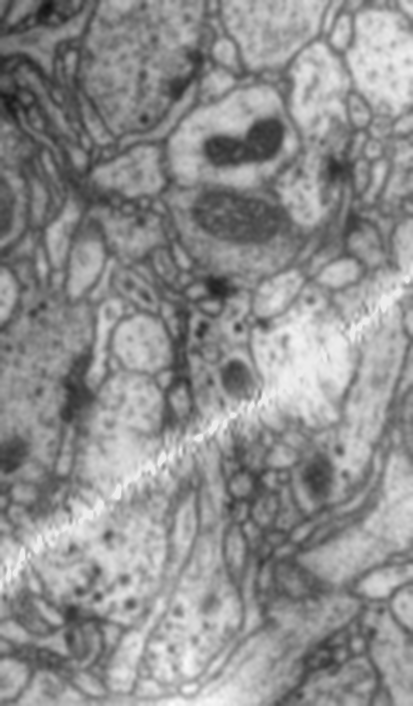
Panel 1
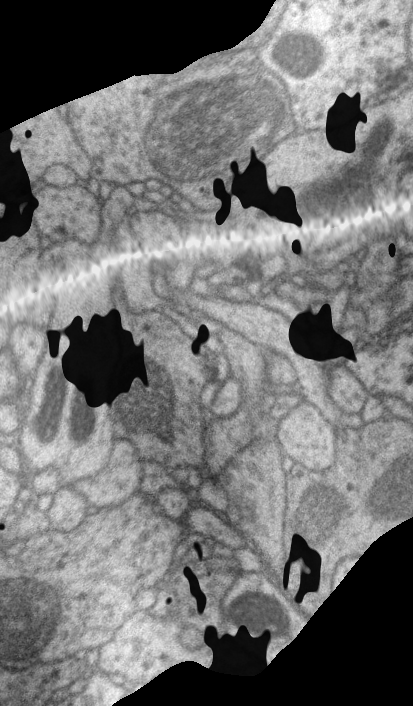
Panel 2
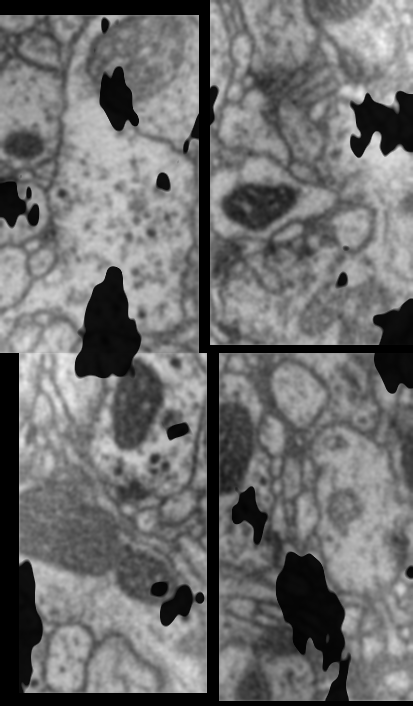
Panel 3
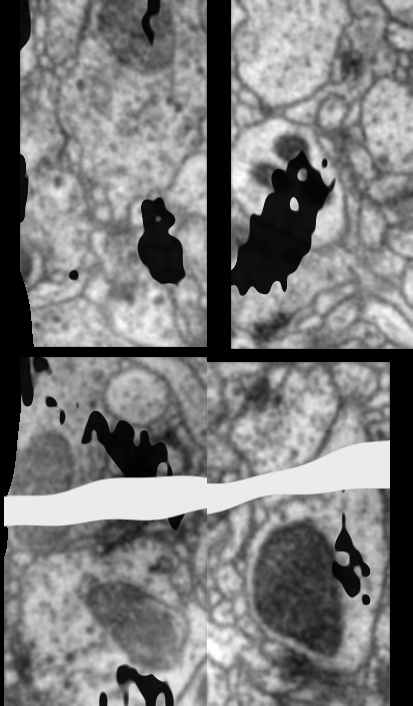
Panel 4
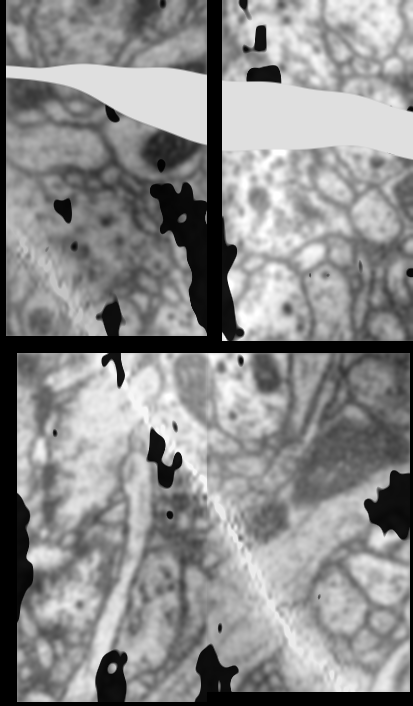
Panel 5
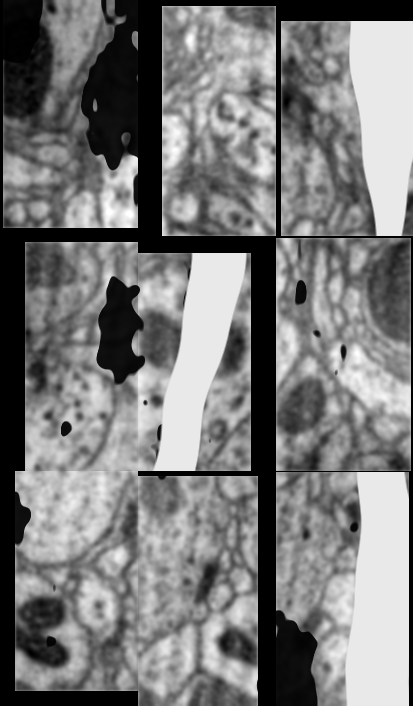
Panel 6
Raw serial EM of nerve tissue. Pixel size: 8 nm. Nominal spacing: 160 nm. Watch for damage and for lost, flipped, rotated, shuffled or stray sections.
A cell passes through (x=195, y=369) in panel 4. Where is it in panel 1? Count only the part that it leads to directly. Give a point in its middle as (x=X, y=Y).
(x=224, y=382)

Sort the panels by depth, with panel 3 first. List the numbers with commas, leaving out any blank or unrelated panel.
3, 5, 1, 6, 4, 2

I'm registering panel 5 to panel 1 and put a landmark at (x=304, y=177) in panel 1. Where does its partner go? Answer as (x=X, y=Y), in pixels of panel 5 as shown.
(x=254, y=160)

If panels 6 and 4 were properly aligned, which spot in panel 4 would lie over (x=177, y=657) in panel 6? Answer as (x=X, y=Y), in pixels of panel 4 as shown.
(x=195, y=194)

